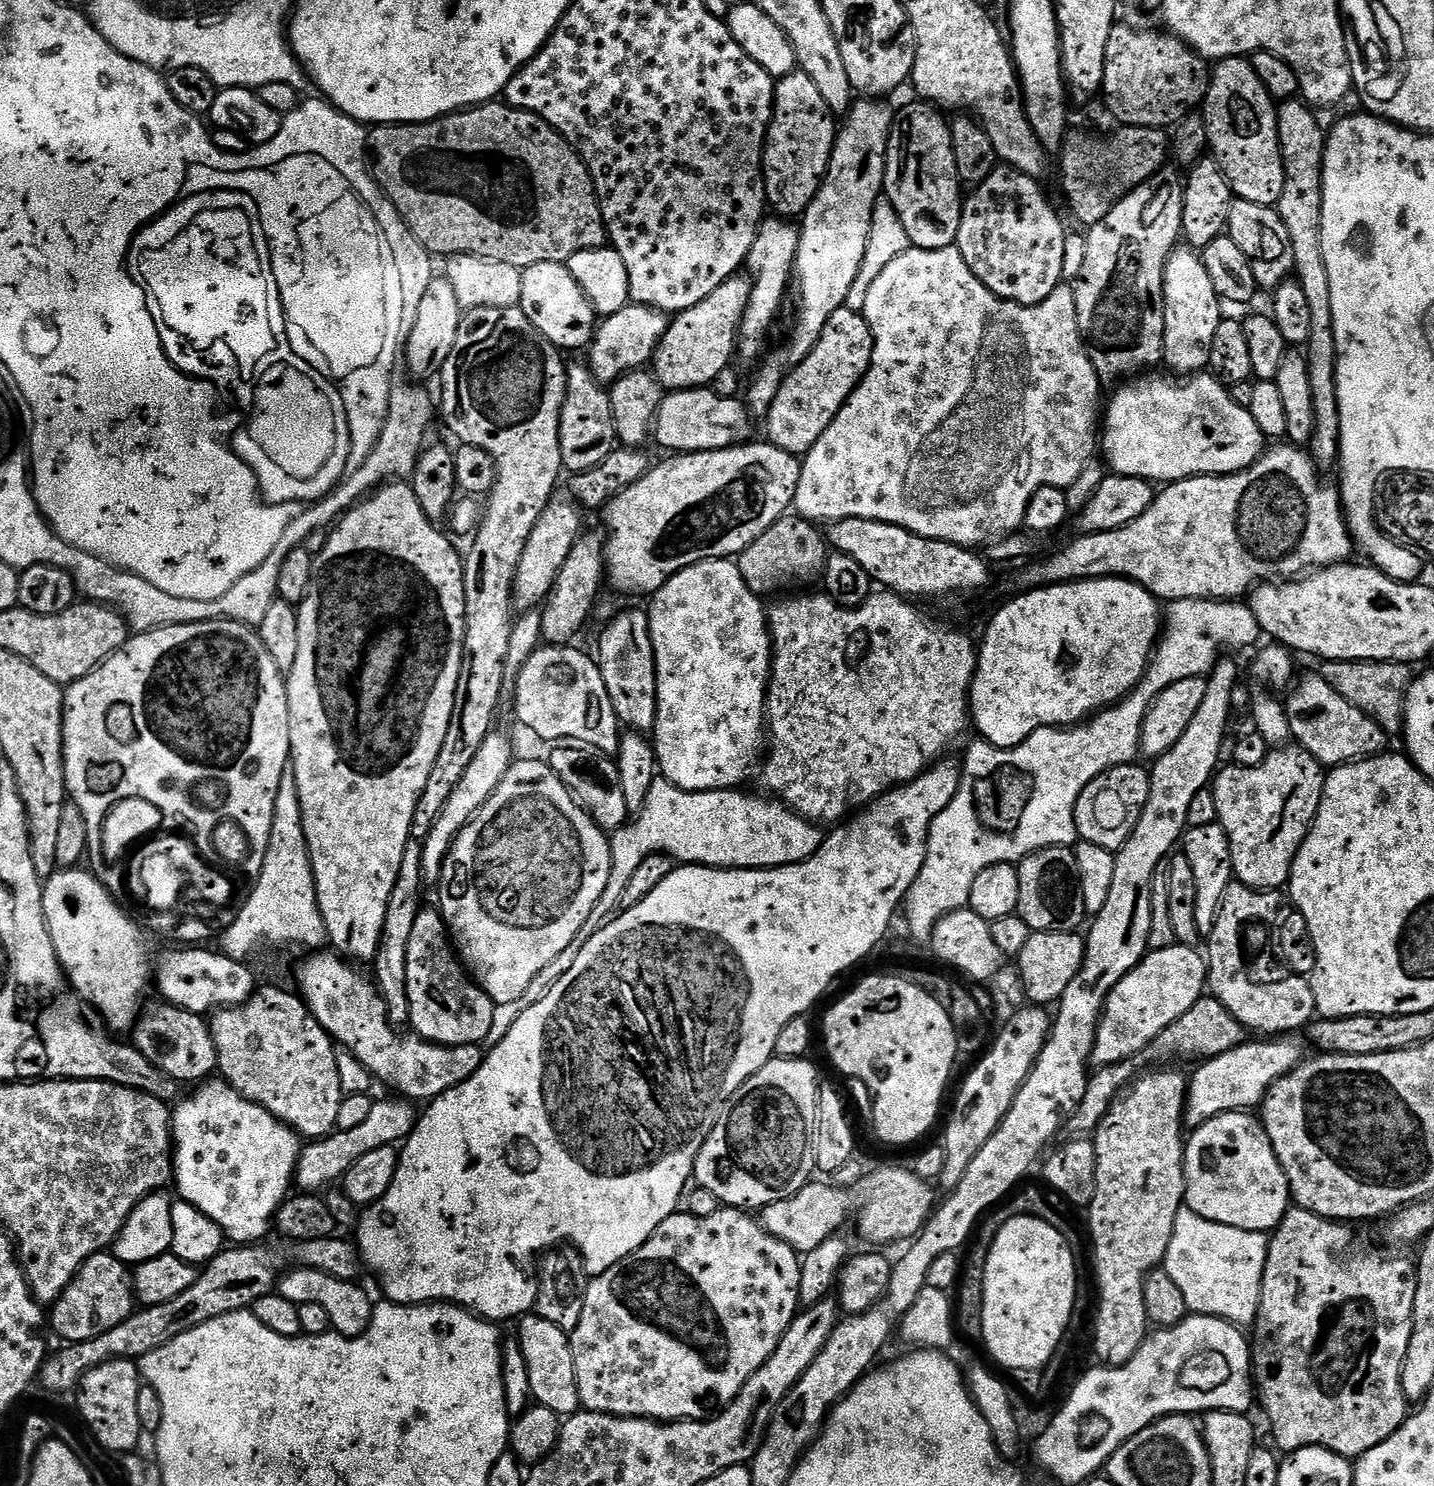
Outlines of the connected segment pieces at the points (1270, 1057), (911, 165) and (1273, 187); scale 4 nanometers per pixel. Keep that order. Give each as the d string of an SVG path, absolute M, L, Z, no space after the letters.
M1280 1038L1275 1042L1264 1043L1268 1044L1242 1042L1228 1052L1205 1059L1197 1067L1201 1068L1197 1070L1196 1077L1191 1077L1184 1114L1184 1123L1189 1129L1198 1129L1224 1112L1259 1109L1274 1082L1278 1082L1281 1076L1290 1074L1290 1070L1294 1070L1305 1059L1306 1052L1296 1038Z
M927 102L915 103L906 105L901 112L897 111L892 121L892 133L888 136L888 164L884 168L883 195L894 206L894 210L898 210L898 218L902 218L902 226L906 226L912 247L937 252L953 247L958 238L962 185L954 162L949 121L944 121L940 117L943 115L933 105Z
M1231 56L1211 69L1202 115L1208 131L1211 159L1218 162L1228 185L1239 199L1275 206L1282 198L1284 163L1278 142L1277 105L1262 86L1251 59Z

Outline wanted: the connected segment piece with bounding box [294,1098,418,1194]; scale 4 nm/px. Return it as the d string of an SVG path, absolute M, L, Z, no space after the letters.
M377 1099L372 1105L370 1115L359 1126L354 1126L354 1130L336 1130L331 1136L316 1138L305 1143L300 1149L300 1157L296 1163L295 1187L304 1194L319 1193L321 1190L343 1181L350 1166L354 1166L354 1162L358 1162L358 1158L370 1154L370 1150L382 1150L382 1146L396 1146L407 1140L408 1135L416 1129L418 1108L415 1103L409 1102L407 1099L395 1099Z

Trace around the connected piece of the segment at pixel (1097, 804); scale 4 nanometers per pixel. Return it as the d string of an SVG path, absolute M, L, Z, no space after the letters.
M1133 762L1106 770L1094 778L1086 790L1082 790L1074 806L1076 835L1080 840L1102 846L1102 850L1110 850L1114 854L1124 847L1130 834L1134 834L1134 826L1138 826L1138 818L1142 818L1142 810L1146 806L1152 785L1149 769L1139 768L1138 765L1139 763Z

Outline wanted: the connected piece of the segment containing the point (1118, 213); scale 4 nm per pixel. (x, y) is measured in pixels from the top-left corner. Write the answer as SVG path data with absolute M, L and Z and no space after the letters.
M1165 166L1159 172L1153 174L1153 176L1146 182L1142 182L1141 185L1138 185L1136 189L1132 192L1125 194L1120 201L1118 201L1108 214L1096 225L1089 227L1086 232L1086 239L1084 242L1084 261L1082 262L1082 270L1080 275L1075 277L1074 280L1074 291L1076 294L1076 309L1078 310L1078 330L1082 334L1082 342L1084 343L1084 349L1086 354L1090 358L1090 362L1094 366L1094 370L1100 375L1101 381L1108 382L1108 380L1120 380L1116 382L1124 382L1129 378L1139 377L1141 374L1147 373L1149 370L1155 369L1152 368L1157 363L1158 365L1163 361L1164 358L1164 267L1168 261L1168 255L1178 247L1182 240L1182 206L1184 205L1184 180L1182 179L1181 173L1180 176L1175 172L1177 169L1172 166Z

